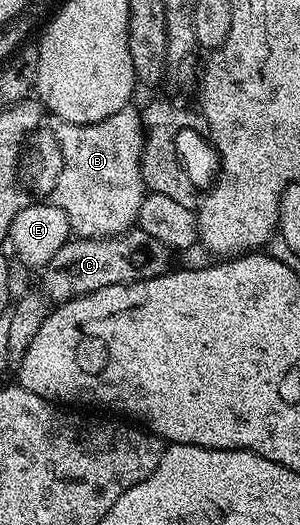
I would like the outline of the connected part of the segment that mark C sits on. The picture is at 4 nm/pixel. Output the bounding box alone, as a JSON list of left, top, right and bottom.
[40,228,170,303]

